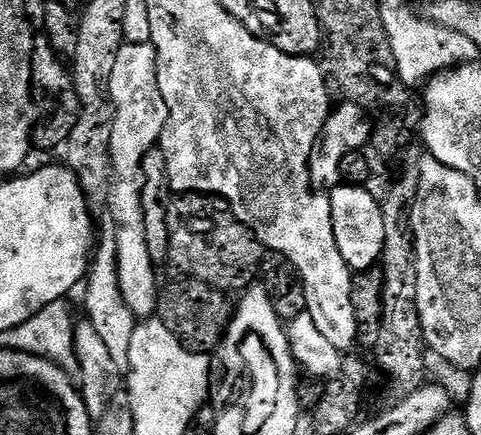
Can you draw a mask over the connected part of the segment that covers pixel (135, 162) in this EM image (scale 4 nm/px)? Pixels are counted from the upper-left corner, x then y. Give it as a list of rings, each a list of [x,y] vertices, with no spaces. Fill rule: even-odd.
[[[125,43],[118,49],[118,57],[114,57],[114,74],[110,77],[110,97],[116,110],[114,133],[110,133],[114,176],[110,187],[110,212],[117,221],[118,289],[121,290],[122,301],[135,318],[141,321],[156,315],[158,298],[157,268],[146,245],[146,225],[142,209],[144,158],[146,153],[157,150],[168,120],[166,101],[162,97],[162,89],[158,89],[156,50],[151,43]]]

